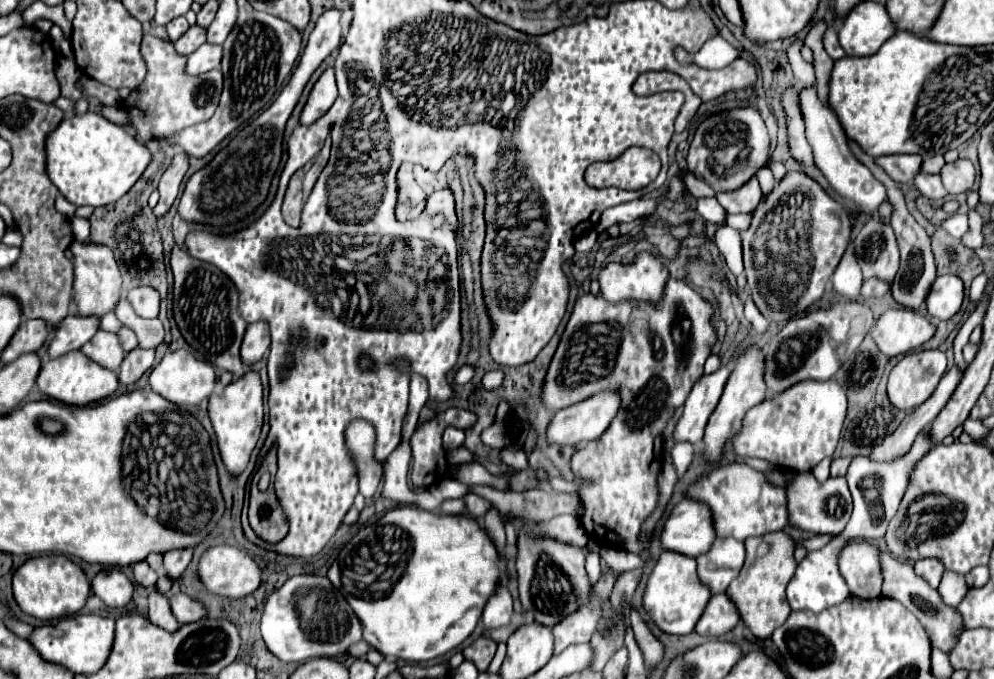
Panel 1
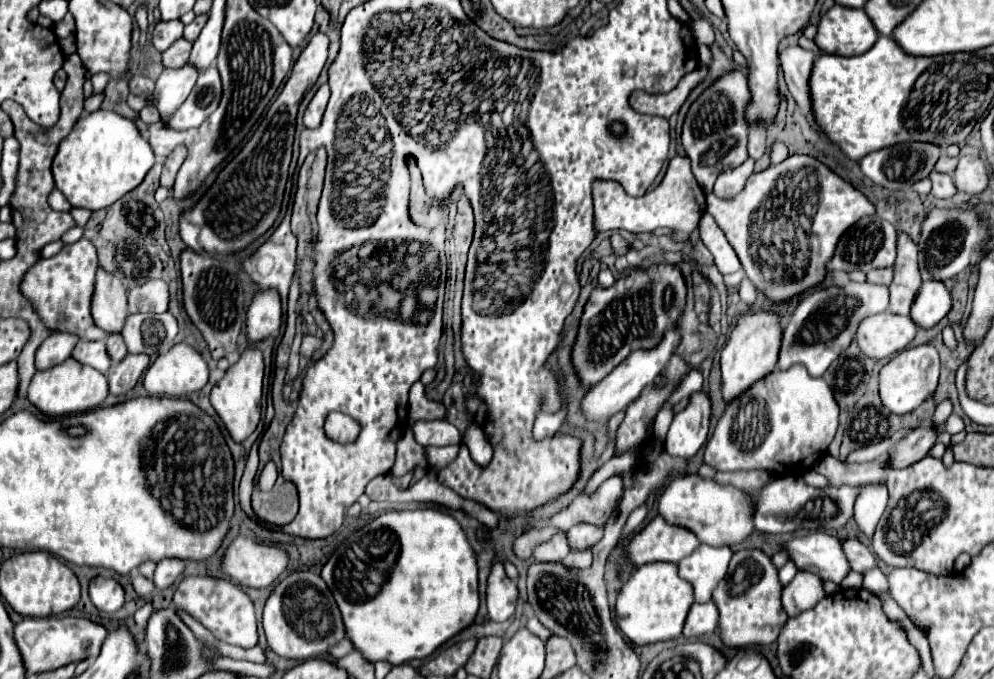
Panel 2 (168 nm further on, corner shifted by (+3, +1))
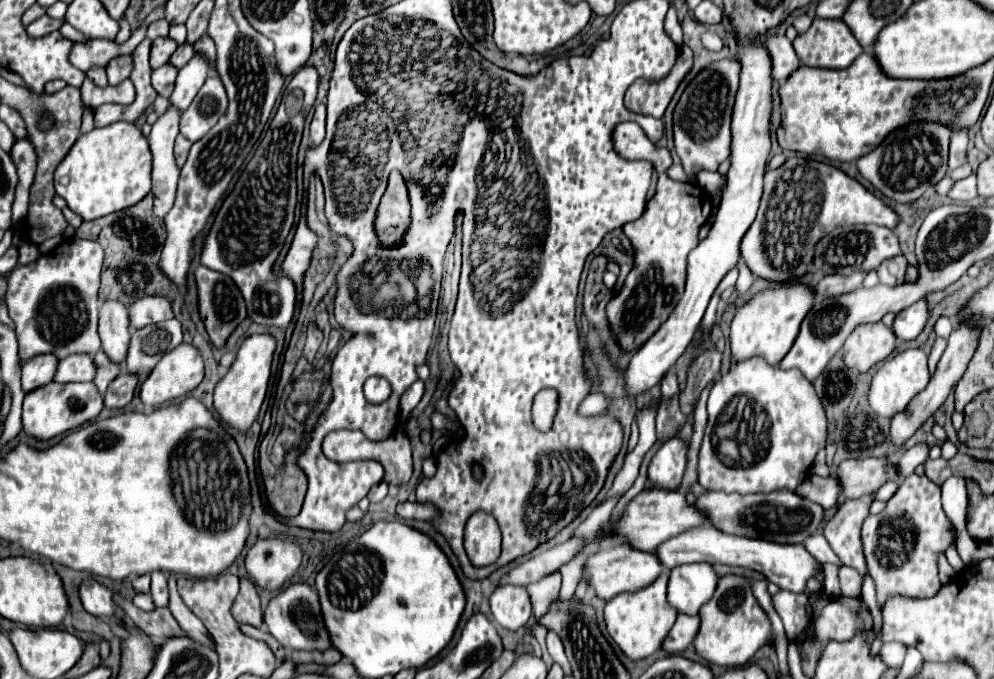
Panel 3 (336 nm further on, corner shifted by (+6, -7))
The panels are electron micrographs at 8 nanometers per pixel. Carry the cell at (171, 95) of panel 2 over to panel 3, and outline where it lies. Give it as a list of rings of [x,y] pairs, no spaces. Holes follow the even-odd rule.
[[[169,106],[169,110],[159,116],[159,120],[153,124],[153,130],[149,134],[149,146],[153,152],[153,212],[157,218],[165,218],[167,212],[173,208],[175,194],[177,194],[177,180],[179,180],[179,168],[175,164],[173,156],[173,142],[179,134],[179,112]]]

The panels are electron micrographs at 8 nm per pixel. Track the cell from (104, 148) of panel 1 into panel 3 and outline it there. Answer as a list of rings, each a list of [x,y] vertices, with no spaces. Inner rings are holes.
[[[115,122],[83,134],[55,170],[55,190],[83,220],[95,220],[141,202],[151,190],[151,150],[135,124]]]

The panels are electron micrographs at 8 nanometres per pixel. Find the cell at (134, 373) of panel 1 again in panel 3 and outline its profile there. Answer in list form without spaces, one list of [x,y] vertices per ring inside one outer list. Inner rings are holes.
[[[119,374],[105,392],[105,408],[123,408],[131,402],[137,386],[135,374]]]

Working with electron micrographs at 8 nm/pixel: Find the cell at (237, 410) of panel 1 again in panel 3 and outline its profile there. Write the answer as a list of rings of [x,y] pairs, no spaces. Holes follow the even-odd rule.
[[[251,334],[243,340],[229,372],[215,386],[215,408],[227,424],[239,430],[247,430],[255,422],[267,394],[273,352],[275,352],[275,338],[271,334]]]

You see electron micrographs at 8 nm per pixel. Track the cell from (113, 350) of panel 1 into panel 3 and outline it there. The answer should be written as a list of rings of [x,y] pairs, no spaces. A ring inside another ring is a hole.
[[[73,354],[63,360],[59,360],[57,372],[53,376],[55,382],[59,384],[69,384],[69,382],[91,382],[95,376],[95,364],[91,356],[87,354]]]

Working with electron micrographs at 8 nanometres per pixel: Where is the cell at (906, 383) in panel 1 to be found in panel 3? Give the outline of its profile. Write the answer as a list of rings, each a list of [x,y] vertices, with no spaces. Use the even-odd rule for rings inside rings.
[[[917,348],[917,350],[905,350],[895,356],[891,356],[873,376],[871,388],[869,388],[869,406],[873,408],[875,414],[883,418],[891,418],[897,412],[903,412],[905,406],[911,402],[915,394],[919,394],[929,382],[929,370],[927,370],[927,354]]]

